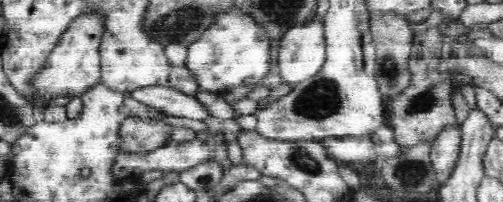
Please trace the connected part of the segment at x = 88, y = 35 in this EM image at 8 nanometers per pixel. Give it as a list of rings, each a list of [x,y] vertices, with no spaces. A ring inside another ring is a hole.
[[[82,16],[82,18],[74,20],[54,48],[47,52],[41,67],[29,74],[27,78],[29,95],[23,97],[31,106],[34,115],[39,117],[48,107],[48,102],[81,96],[90,88],[103,84],[98,52],[101,30],[101,20],[97,20],[93,16]]]

